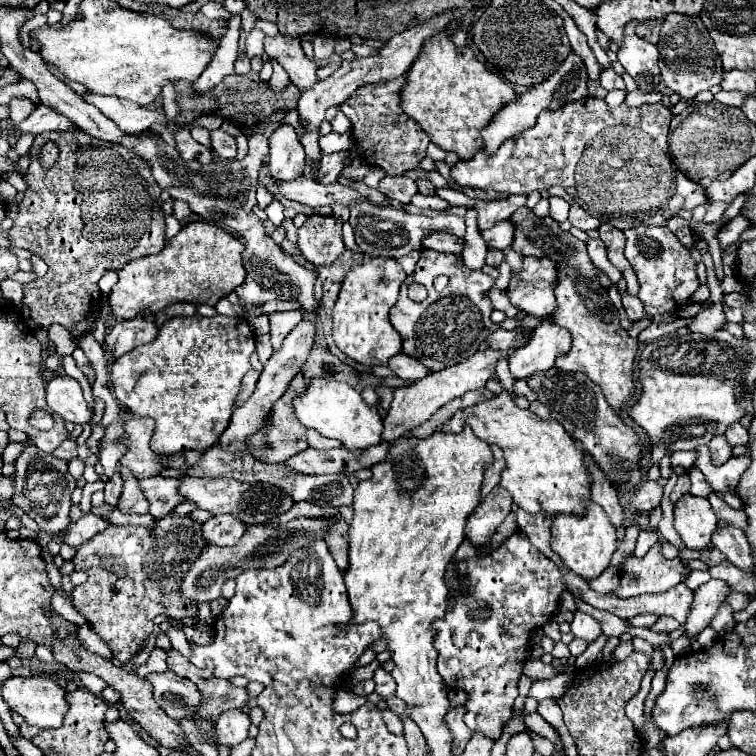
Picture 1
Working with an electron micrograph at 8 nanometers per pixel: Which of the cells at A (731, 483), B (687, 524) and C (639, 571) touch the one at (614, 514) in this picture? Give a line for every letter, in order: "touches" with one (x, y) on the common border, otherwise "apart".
A: apart
B: apart
C: apart

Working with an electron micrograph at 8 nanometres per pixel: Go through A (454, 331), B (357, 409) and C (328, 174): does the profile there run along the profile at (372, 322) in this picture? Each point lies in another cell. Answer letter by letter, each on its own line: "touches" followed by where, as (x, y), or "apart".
A: touches (390, 320)
B: apart
C: apart

